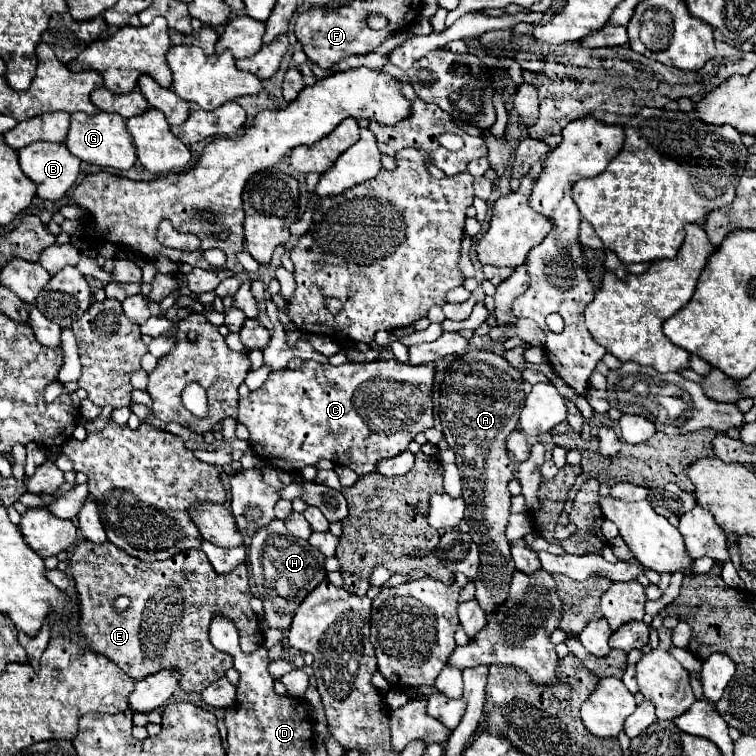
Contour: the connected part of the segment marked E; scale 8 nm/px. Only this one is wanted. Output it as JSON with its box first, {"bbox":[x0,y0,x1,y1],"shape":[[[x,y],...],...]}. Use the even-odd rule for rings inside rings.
{"bbox":[68,539,264,693],"shape":[[[86,539],[74,545],[68,563],[80,595],[80,625],[86,641],[96,653],[106,655],[132,679],[168,669],[180,671],[180,687],[196,693],[222,679],[232,667],[232,655],[218,653],[208,639],[210,617],[216,613],[236,623],[240,649],[244,653],[256,651],[264,641],[258,619],[250,607],[252,591],[246,563],[228,575],[216,575],[200,549],[188,549],[166,561],[144,563],[124,555],[124,551],[112,547],[108,541],[94,545]],[[118,595],[130,599],[128,611],[112,611],[114,597]]]}

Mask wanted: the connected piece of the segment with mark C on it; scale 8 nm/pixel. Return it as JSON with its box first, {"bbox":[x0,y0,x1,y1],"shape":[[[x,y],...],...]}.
{"bbox":[236,361,432,475],"shape":[[[306,361],[296,371],[270,373],[260,389],[252,391],[248,397],[240,397],[236,419],[250,431],[250,447],[274,469],[294,473],[306,465],[316,465],[320,459],[328,459],[336,465],[350,467],[356,475],[368,475],[376,471],[380,459],[400,455],[408,449],[414,435],[432,427],[432,381],[432,363],[412,367],[400,361],[370,361],[332,367]]]}

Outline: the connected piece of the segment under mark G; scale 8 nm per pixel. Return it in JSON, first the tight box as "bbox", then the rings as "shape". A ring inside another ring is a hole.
{"bbox":[66,111,136,171],"shape":[[[102,111],[96,115],[74,113],[66,137],[66,147],[78,159],[100,167],[114,167],[118,171],[128,171],[136,163],[136,149],[132,149],[132,137],[128,135],[126,121],[116,113],[102,113]]]}

